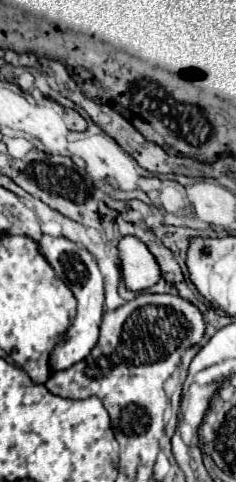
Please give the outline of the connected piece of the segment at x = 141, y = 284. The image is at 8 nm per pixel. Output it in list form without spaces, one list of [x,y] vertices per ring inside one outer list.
[[[134,236],[122,237],[118,243],[118,251],[122,267],[120,275],[128,291],[144,291],[160,281],[160,265],[141,240]]]

